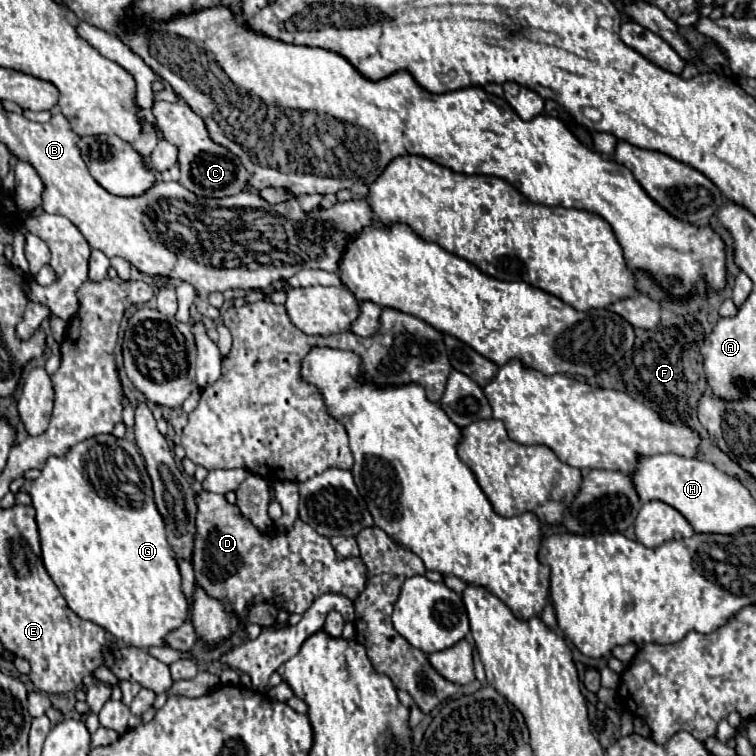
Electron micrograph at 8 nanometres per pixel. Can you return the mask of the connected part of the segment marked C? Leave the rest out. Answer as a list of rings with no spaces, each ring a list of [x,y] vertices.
[[[156,100],[152,106],[152,114],[158,122],[158,128],[164,132],[164,138],[174,146],[178,146],[180,150],[178,160],[180,160],[182,186],[186,186],[196,196],[204,196],[204,198],[224,198],[242,192],[242,186],[248,184],[250,174],[246,172],[246,168],[236,156],[232,156],[226,148],[210,140],[202,118],[196,116],[186,102],[170,104],[170,102]]]

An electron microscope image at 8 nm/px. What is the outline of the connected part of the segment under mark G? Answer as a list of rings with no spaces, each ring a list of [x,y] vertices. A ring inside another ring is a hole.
[[[112,434],[82,440],[62,458],[52,456],[46,460],[40,476],[32,482],[30,496],[40,530],[44,568],[66,598],[70,610],[80,618],[102,626],[118,640],[124,640],[124,644],[136,648],[164,646],[166,634],[180,628],[188,618],[188,602],[180,590],[178,564],[168,546],[164,520],[156,510],[152,484],[138,446]],[[120,460],[126,460],[130,478],[124,476],[126,470],[118,466]]]

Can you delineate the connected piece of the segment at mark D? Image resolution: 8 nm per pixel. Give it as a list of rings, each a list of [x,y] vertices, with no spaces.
[[[202,490],[196,496],[196,504],[198,504],[198,514],[196,514],[196,538],[194,538],[194,558],[192,558],[192,566],[194,566],[194,574],[196,574],[196,584],[202,586],[210,596],[218,598],[224,602],[224,606],[228,610],[232,610],[238,616],[246,616],[246,606],[250,602],[256,600],[264,600],[266,596],[274,602],[276,606],[280,606],[282,602],[286,602],[286,610],[288,612],[296,612],[296,614],[304,614],[312,600],[326,594],[326,592],[336,592],[336,594],[344,594],[350,600],[356,600],[356,596],[364,590],[366,584],[366,568],[362,564],[360,558],[338,558],[330,540],[326,536],[316,534],[316,530],[312,530],[306,522],[302,522],[300,518],[296,520],[294,528],[290,532],[286,532],[284,536],[276,536],[276,534],[262,534],[258,532],[238,510],[238,506],[228,504],[224,496],[220,494],[212,494]]]

